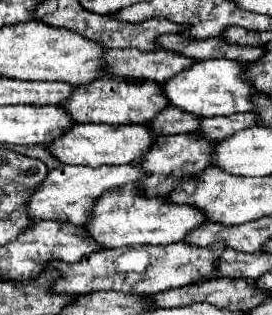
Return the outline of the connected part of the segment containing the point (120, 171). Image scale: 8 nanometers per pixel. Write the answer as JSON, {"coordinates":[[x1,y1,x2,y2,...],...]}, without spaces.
{"coordinates":[[61,164,53,170,49,170,47,180,43,180,41,186,37,186,37,190,31,194,31,198,27,202,27,214,33,220,55,220,55,222,69,222,75,226,83,226,89,218,89,210,93,208,95,200,105,190,123,186,125,182,137,182,139,178,145,178,145,174,133,164,99,166,99,168]]}

